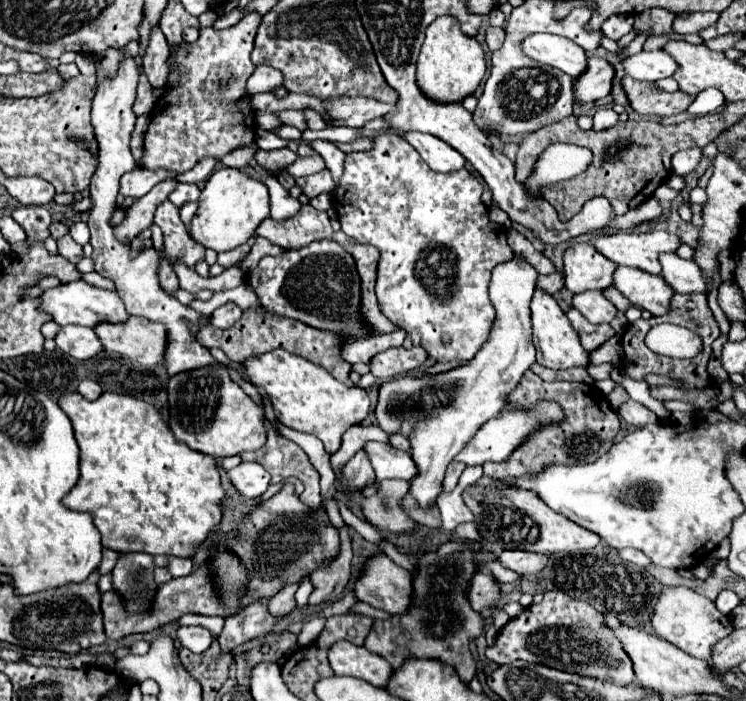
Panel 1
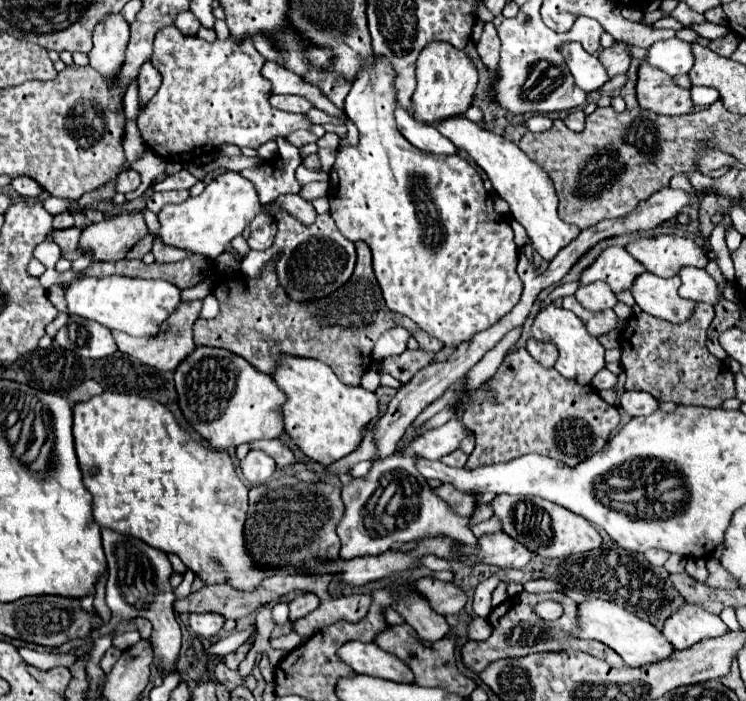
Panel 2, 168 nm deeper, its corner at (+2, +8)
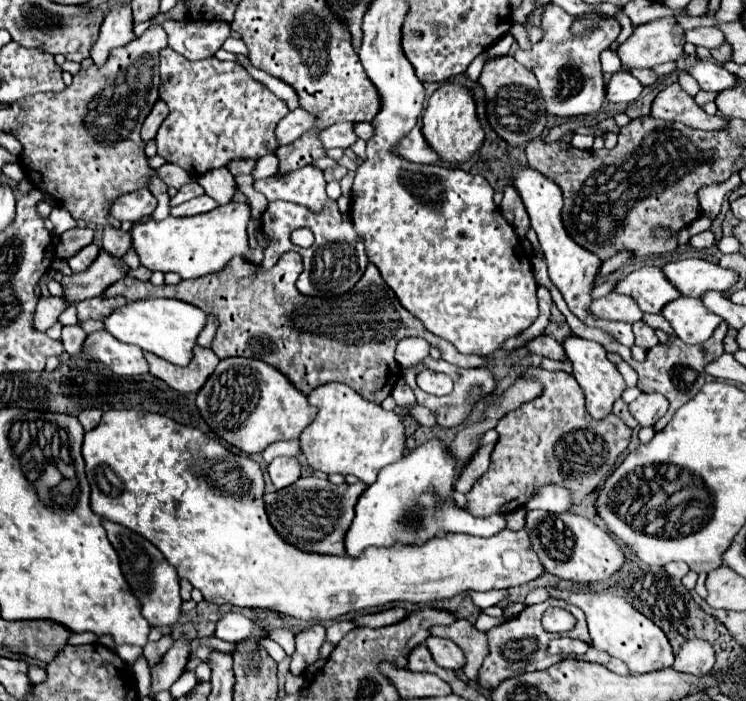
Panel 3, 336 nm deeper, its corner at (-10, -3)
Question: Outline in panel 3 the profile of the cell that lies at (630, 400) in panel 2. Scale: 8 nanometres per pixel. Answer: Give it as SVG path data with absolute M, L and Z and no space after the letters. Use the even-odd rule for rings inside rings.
M642 393L630 403L632 417L642 425L654 425L668 411L668 399L660 393Z

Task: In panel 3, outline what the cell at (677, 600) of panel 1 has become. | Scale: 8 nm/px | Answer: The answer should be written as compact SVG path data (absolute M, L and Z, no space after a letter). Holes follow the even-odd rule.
M688 639L676 653L676 661L672 667L684 673L704 675L704 671L710 671L714 667L714 661L716 661L716 651L708 641Z

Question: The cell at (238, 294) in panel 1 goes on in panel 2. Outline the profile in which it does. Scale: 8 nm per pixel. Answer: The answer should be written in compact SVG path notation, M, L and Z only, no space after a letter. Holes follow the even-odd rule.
M200 300L180 302L178 310L168 318L166 328L160 334L152 336L152 338L134 338L134 336L128 336L126 332L114 332L114 340L118 344L118 350L128 354L128 356L132 356L132 358L136 358L136 360L140 360L146 366L156 368L156 370L164 370L166 372L166 370L178 368L178 364L196 350L196 344L192 340L192 326L198 320L200 308L202 308Z

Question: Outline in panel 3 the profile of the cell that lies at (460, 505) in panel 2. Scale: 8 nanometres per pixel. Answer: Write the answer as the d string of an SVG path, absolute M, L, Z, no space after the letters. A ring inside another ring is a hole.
M528 365L520 377L538 381L542 395L502 415L494 427L498 441L490 457L490 467L466 493L466 511L476 517L510 513L524 505L524 499L528 499L536 485L548 481L576 491L576 503L580 503L610 473L616 457L628 447L632 437L632 429L614 413L600 421L588 415L584 393L570 373Z

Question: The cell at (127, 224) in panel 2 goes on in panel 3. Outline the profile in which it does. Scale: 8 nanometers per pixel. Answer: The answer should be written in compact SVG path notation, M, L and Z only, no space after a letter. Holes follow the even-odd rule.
M100 249L98 257L88 269L60 279L64 285L64 297L68 299L68 303L78 303L82 299L98 297L100 291L108 287L108 283L124 279L128 271L130 269L124 265L122 257L110 255L106 249Z

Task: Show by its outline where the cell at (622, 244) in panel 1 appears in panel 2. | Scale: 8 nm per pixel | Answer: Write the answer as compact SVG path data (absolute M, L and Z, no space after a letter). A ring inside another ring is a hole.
M654 236L654 238L640 238L626 246L626 250L636 256L644 268L660 278L678 276L680 268L694 266L706 268L710 262L704 248L694 244L688 238L680 236Z

